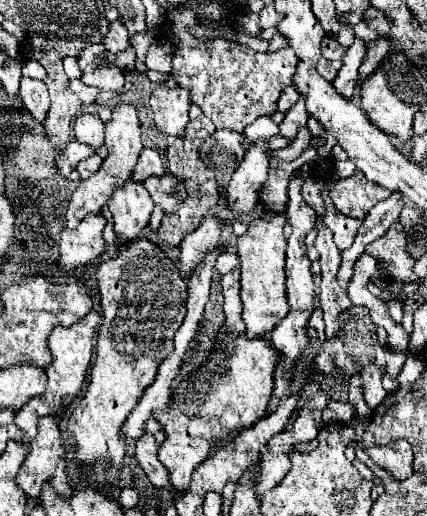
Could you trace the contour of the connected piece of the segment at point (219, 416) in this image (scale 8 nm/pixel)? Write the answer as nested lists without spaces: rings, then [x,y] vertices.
[[[238,269],[220,277],[224,295],[226,321],[220,327],[220,353],[216,361],[188,385],[188,389],[172,389],[172,403],[166,411],[154,411],[154,419],[164,427],[166,441],[158,449],[158,459],[170,473],[170,489],[174,495],[184,495],[190,485],[192,471],[216,449],[218,443],[226,441],[232,433],[238,433],[262,417],[266,417],[266,405],[274,389],[274,367],[278,353],[266,339],[246,339],[242,323],[242,301],[238,291]]]

